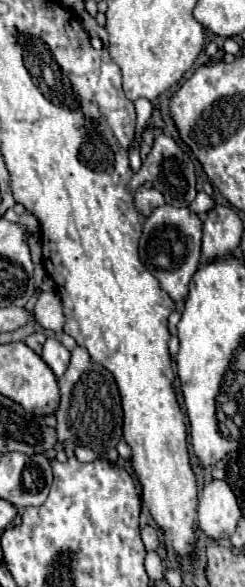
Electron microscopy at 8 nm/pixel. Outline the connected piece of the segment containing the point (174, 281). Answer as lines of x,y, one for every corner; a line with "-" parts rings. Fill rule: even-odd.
164,204
154,208
144,222
140,236
140,260
146,270
158,278
162,290
166,290
174,302
182,302
188,294
188,284
200,264
200,240
202,222
190,208

